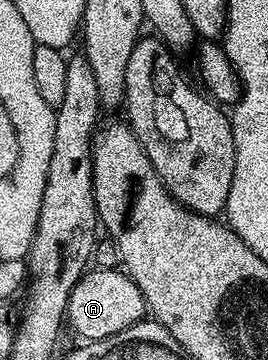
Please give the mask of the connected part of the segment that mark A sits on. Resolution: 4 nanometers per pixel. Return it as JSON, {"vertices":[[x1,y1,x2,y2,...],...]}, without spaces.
{"vertices":[[92,268,80,277,70,292,66,322,69,327,72,325,73,332,80,340,96,342,99,338,114,336,114,332,122,332,122,328,130,328,135,322,141,321,145,314,142,292,123,269]]}

